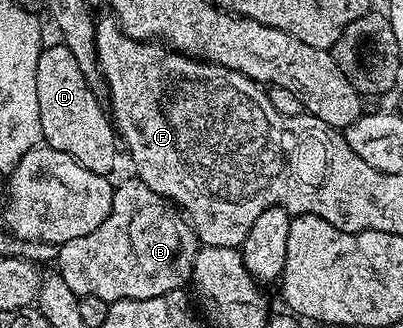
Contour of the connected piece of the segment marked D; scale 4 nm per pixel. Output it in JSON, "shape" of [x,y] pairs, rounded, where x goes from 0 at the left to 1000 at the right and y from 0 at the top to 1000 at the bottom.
{"shape":[[[151,128],[119,131],[92,177],[92,323],[114,448],[171,470],[171,482],[201,494],[211,518],[231,518],[231,530],[266,537],[285,512],[290,393],[261,329],[256,345],[246,302],[211,226],[201,226],[181,152]]]}

